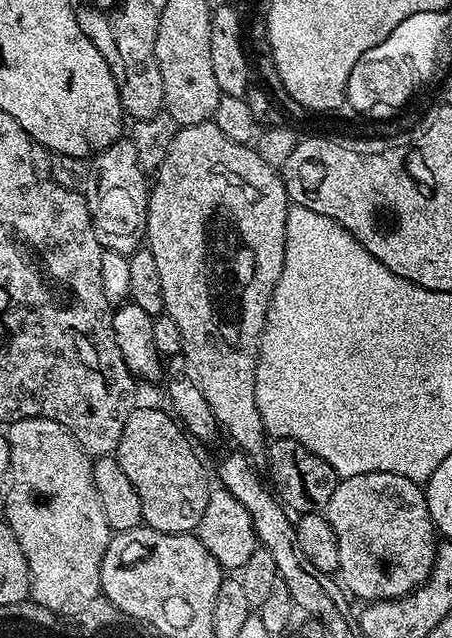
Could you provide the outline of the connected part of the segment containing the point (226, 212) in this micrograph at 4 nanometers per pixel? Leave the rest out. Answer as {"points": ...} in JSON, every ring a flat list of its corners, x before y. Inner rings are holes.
{"points":[[214,120,181,126,173,136,173,144,169,144,169,152,165,152,165,160,159,169,154,171,153,181,149,186,147,195,147,233,145,235,146,249,153,252,157,259,157,272,161,276,161,296,163,297,163,309,177,324,181,331,181,344,183,345,183,357,187,359,188,367,198,382,213,416,218,420,220,427,225,428,225,434,235,441,234,449,238,453,246,454,252,463,259,464,264,461,269,435,263,426,261,412,257,408,257,396,255,395,255,373,257,372,257,360,259,359,259,345,263,329,267,326,267,310,271,306,271,297,275,291,277,280,283,271,285,260,285,248,287,247,287,211,289,199,287,190,283,187,280,171,274,166,265,164,261,160,258,149,248,144,237,144,217,128]]}

